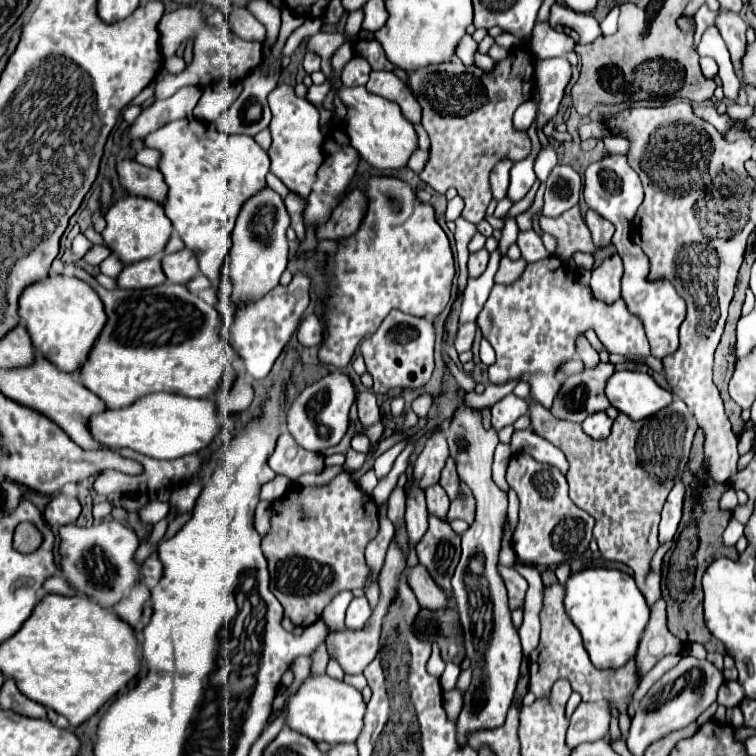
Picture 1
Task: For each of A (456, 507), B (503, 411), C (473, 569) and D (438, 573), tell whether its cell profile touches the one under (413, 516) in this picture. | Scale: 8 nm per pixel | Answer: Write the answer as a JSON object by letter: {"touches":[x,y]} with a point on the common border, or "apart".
{"A":"apart","B":"apart","C":"apart","D":{"touches":[420,539]}}

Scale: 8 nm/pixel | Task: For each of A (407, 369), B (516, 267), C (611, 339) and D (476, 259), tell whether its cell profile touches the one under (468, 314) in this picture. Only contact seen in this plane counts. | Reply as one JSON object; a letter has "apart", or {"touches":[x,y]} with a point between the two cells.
{"A":"apart","B":{"touches":[497,270]},"C":{"touches":[485,302]},"D":{"touches":[484,270]}}

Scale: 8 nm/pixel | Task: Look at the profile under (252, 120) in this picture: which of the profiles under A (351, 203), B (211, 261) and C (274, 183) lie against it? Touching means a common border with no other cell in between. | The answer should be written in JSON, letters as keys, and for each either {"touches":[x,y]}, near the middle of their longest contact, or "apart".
{"A":"apart","B":{"touches":[229,133]},"C":"apart"}

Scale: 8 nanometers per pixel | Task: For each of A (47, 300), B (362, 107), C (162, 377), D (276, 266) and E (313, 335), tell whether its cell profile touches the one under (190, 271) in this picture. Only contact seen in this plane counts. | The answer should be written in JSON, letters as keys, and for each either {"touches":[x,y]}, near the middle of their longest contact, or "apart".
{"A":"apart","B":"apart","C":{"touches":[176,283]},"D":"apart","E":"apart"}

